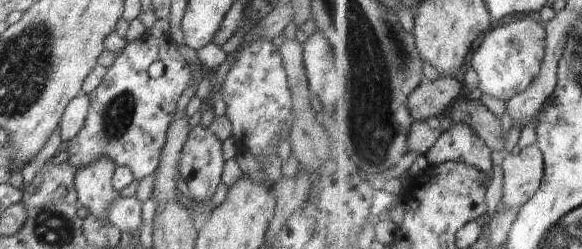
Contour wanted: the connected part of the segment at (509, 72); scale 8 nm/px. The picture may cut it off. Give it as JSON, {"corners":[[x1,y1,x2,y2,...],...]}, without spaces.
{"corners":[[525,16,522,20,492,29,483,46,475,53,474,67,481,78,480,89,507,104,521,93,527,93,544,72,549,51,549,25,545,17]]}

